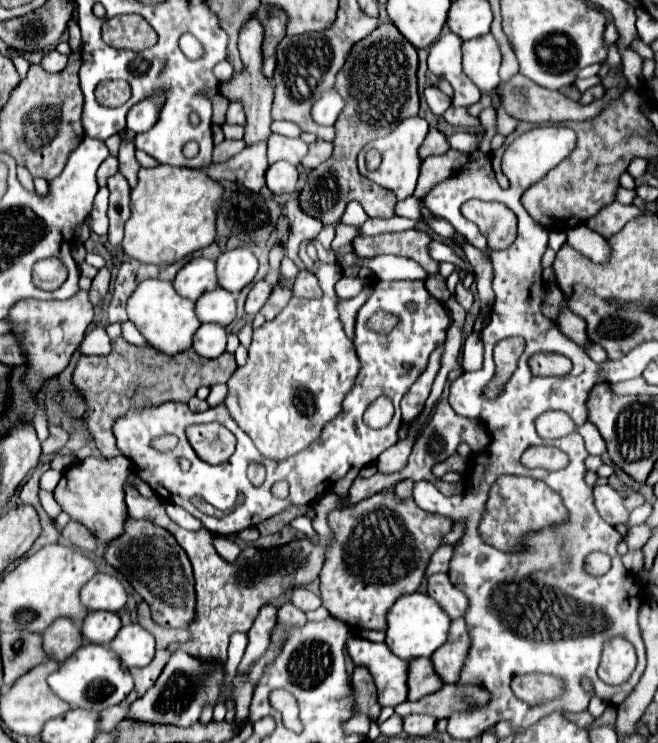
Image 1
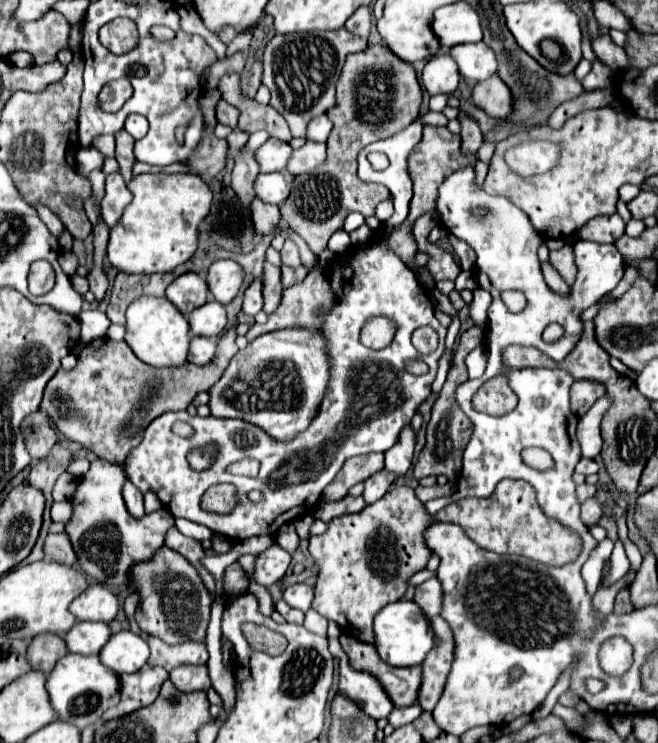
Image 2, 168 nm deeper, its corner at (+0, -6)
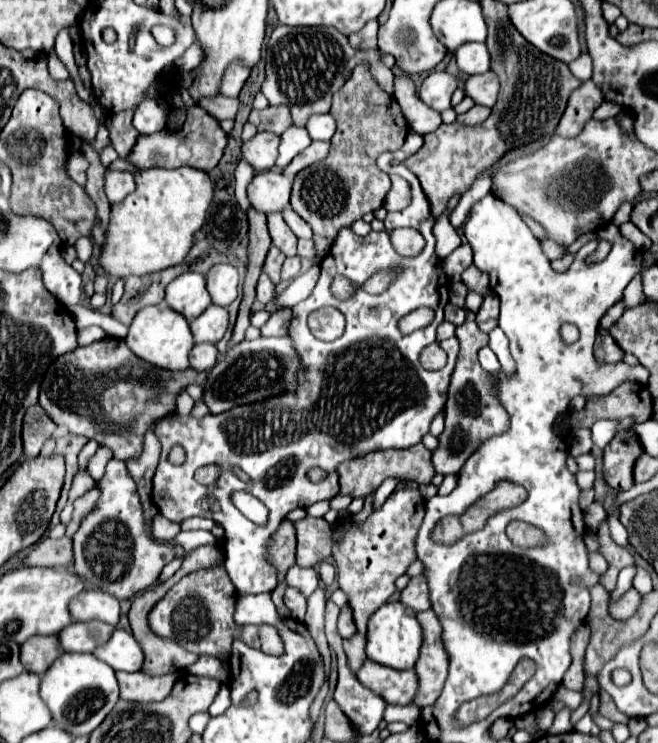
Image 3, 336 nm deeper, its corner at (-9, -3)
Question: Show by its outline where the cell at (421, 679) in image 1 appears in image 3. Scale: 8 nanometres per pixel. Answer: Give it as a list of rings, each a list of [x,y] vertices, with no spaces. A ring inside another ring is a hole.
[[[366,659],[356,671],[356,677],[360,683],[364,683],[374,693],[388,699],[392,705],[408,705],[414,701],[418,691],[418,675],[416,669],[392,669],[384,667],[380,663],[374,663],[372,659]]]

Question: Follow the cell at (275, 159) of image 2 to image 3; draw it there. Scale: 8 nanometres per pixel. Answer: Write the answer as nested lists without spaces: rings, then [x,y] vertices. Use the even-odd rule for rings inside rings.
[[[256,133],[250,141],[242,145],[242,155],[256,171],[266,171],[276,165],[278,159],[278,145],[280,137],[272,133]]]

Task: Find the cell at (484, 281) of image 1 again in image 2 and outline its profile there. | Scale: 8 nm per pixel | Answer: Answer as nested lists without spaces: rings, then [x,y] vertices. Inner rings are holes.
[[[483,290],[473,292],[473,302],[469,306],[469,316],[471,316],[475,326],[479,326],[479,328],[487,326],[487,310],[491,306],[491,300],[493,298],[491,298],[489,292],[483,292]]]

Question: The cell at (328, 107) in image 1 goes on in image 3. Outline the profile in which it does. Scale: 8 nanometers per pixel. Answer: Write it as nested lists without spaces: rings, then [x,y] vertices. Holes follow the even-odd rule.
[[[312,115],[308,125],[306,125],[308,133],[312,139],[318,139],[318,141],[330,141],[334,131],[336,131],[336,123],[332,119],[332,115]]]

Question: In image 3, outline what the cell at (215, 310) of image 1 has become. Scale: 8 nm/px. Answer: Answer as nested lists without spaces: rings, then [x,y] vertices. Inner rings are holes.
[[[210,305],[190,327],[196,343],[218,343],[228,329],[228,311],[220,305]]]

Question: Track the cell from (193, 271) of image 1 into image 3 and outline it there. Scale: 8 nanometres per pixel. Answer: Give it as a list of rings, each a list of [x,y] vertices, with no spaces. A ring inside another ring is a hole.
[[[182,273],[166,287],[168,307],[180,311],[188,321],[194,321],[210,303],[206,277],[202,273]]]

